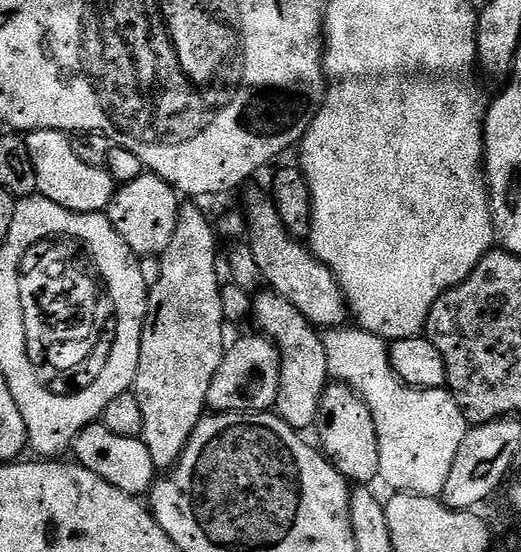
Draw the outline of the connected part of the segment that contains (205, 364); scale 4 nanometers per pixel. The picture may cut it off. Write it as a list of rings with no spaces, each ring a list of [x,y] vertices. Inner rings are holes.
[[[184,202],[180,205],[174,238],[170,238],[170,246],[166,246],[166,250],[158,257],[161,273],[158,282],[149,287],[146,318],[142,326],[142,346],[138,354],[138,374],[134,385],[138,406],[142,409],[142,434],[138,439],[146,446],[146,450],[150,450],[150,458],[154,458],[157,470],[171,469],[184,453],[190,434],[194,434],[198,422],[206,415],[210,382],[214,382],[214,374],[218,374],[218,366],[222,366],[226,351],[226,321],[219,298],[222,278],[216,273],[218,236],[213,221],[211,224],[207,214],[196,204],[199,203]]]

